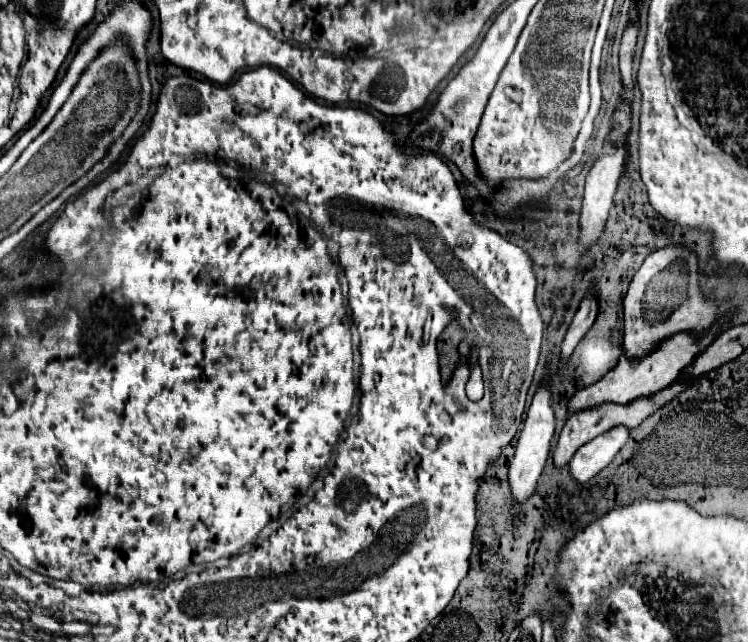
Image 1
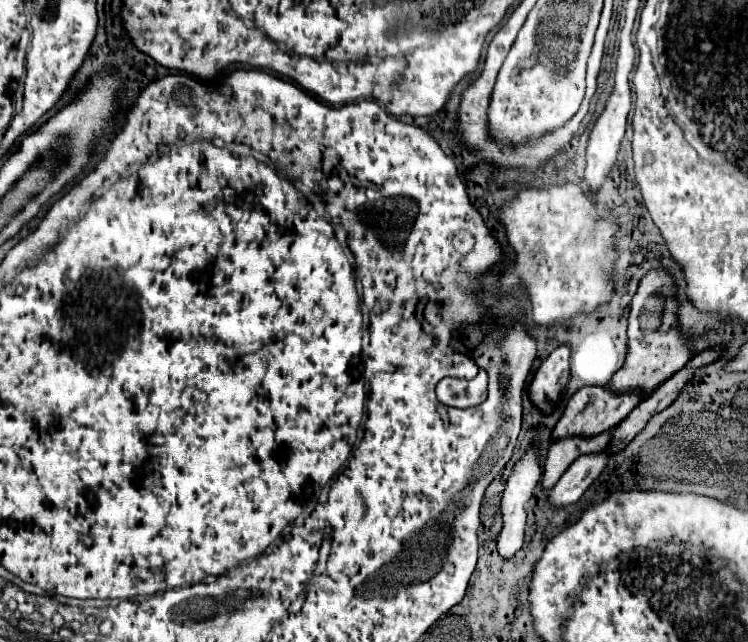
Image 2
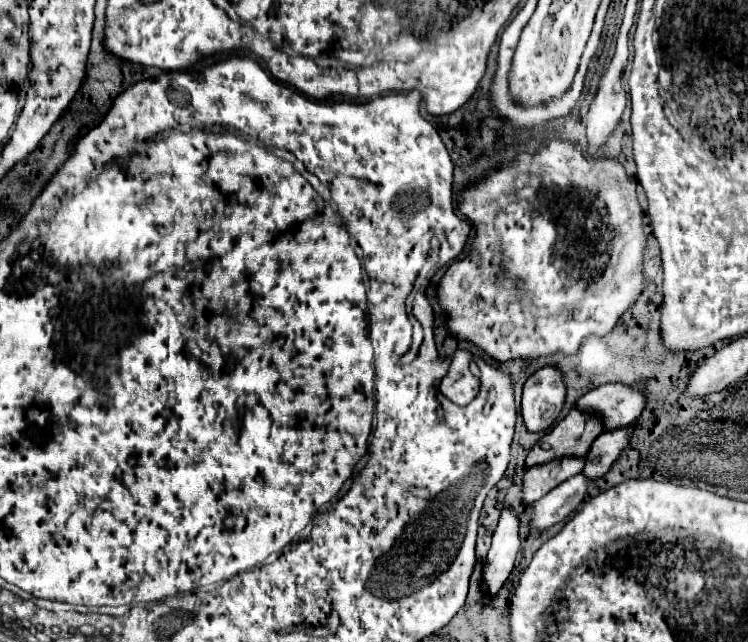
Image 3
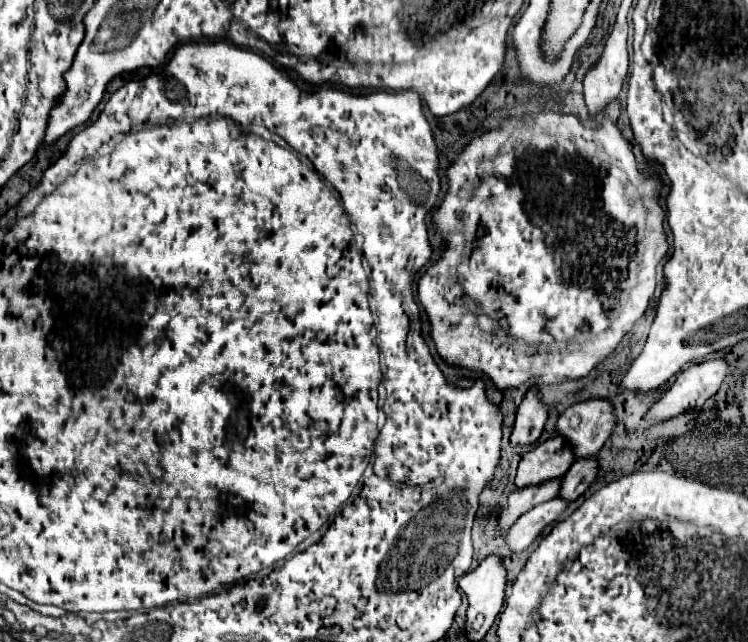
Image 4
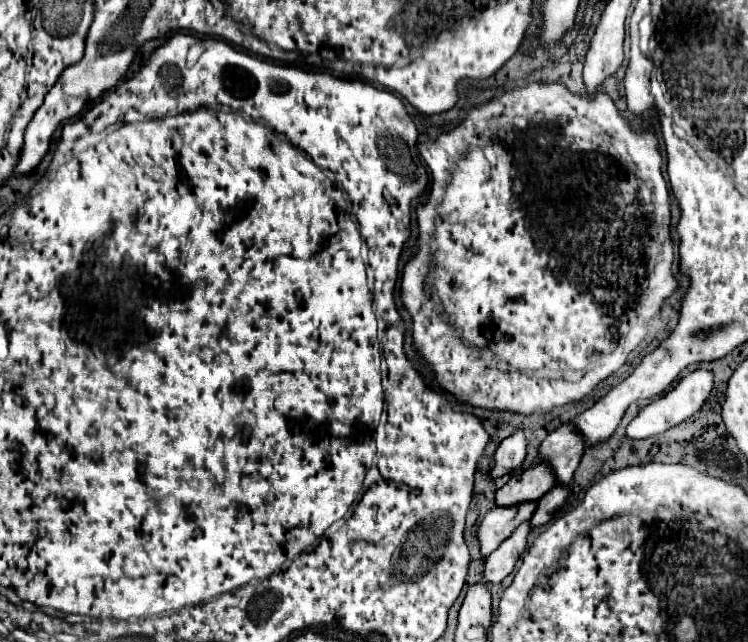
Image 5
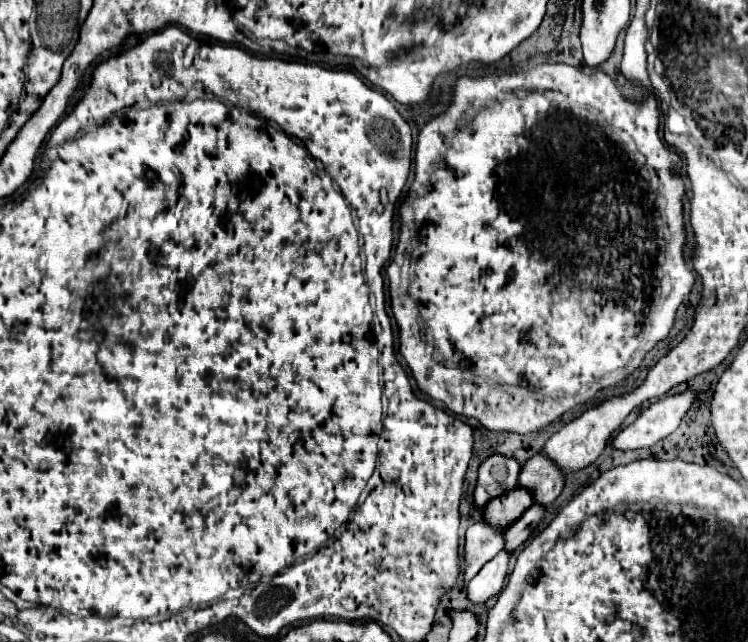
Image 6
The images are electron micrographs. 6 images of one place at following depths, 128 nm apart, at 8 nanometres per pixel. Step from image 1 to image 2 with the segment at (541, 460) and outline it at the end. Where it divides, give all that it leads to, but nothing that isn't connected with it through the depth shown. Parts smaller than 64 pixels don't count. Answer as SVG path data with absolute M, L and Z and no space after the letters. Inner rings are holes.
M532 446L514 468L514 474L508 478L506 490L502 494L500 512L502 512L502 530L496 538L498 554L502 558L512 558L524 544L524 524L526 510L524 504L530 500L538 480L540 480L540 464L536 446Z

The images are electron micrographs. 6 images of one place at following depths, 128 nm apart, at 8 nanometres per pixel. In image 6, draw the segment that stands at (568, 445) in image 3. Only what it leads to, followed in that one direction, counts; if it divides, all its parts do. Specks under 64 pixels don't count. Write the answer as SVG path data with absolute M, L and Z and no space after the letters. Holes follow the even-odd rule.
M514 488L494 500L490 500L484 508L484 522L490 526L498 526L498 528L506 528L510 526L514 520L518 520L522 516L522 512L526 508L530 508L534 504L532 494L524 488Z

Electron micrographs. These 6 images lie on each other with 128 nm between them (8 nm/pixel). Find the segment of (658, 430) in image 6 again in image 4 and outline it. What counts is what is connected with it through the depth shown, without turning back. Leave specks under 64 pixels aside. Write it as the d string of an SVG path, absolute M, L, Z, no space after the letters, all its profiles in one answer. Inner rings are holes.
M706 360L682 370L672 388L646 412L650 424L670 420L688 410L700 410L714 396L728 372L724 360Z

